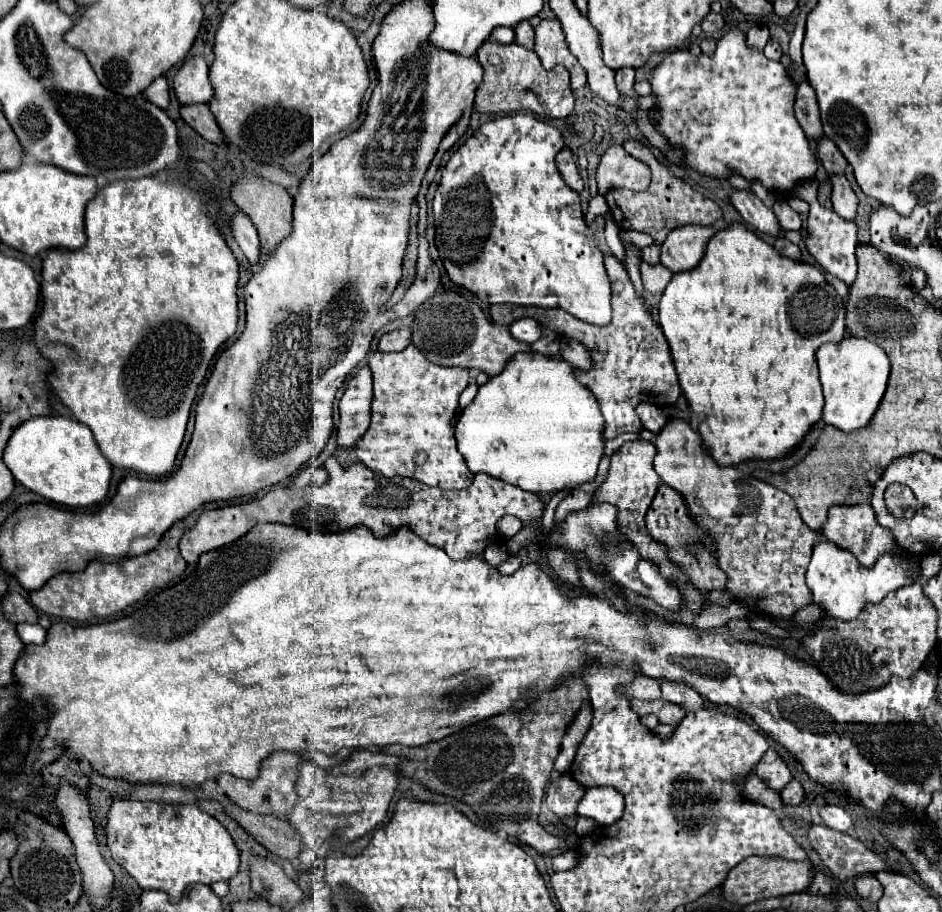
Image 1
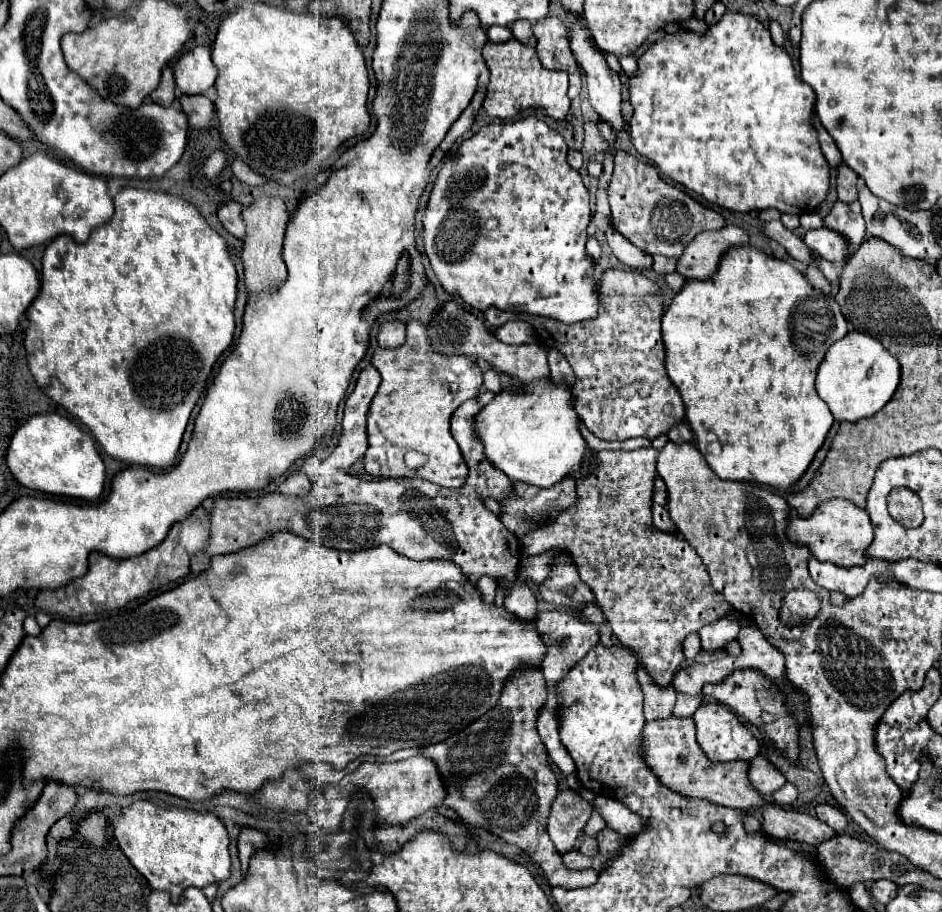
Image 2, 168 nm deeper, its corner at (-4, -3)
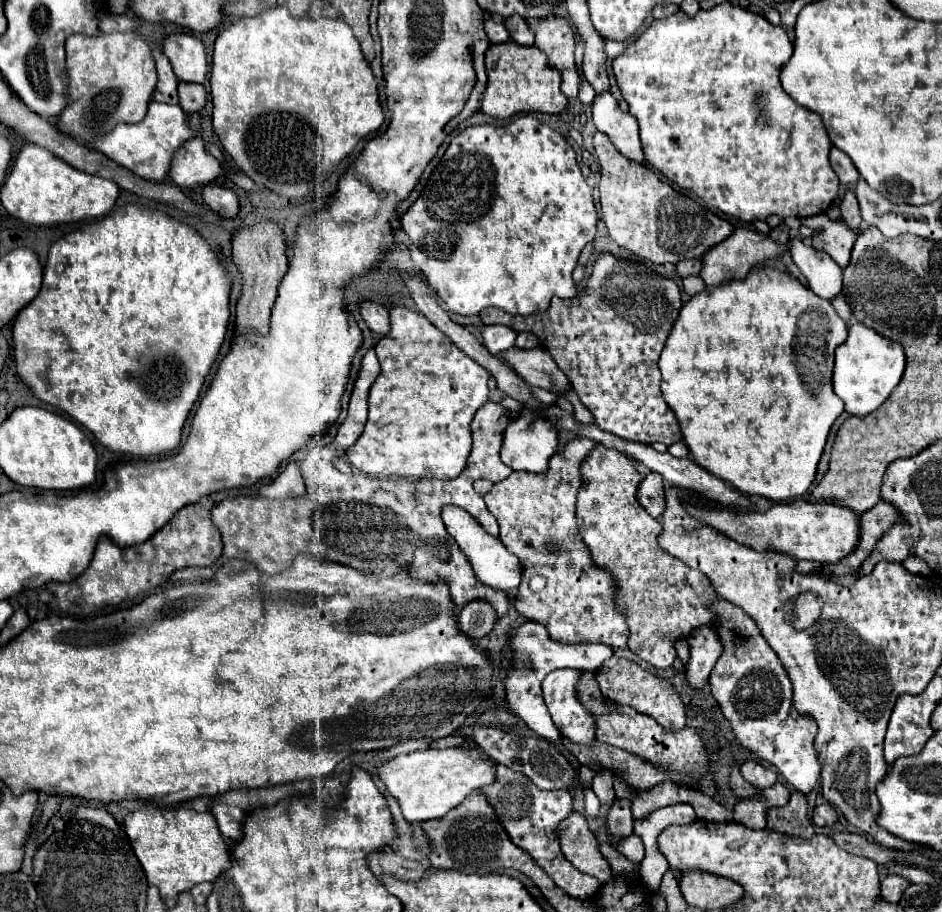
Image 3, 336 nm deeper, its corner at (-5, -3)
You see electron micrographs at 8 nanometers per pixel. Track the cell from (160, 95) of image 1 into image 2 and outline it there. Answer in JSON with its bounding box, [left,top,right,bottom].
[151,67,175,107]

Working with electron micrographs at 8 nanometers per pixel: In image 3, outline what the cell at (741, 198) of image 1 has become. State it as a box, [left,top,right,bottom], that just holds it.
[790,239,842,299]

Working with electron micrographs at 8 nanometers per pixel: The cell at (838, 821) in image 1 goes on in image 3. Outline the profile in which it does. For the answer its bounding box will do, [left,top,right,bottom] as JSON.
[812,803,838,827]

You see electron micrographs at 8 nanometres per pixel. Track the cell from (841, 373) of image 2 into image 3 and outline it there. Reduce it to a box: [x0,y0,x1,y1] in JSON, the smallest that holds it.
[834,323,906,417]

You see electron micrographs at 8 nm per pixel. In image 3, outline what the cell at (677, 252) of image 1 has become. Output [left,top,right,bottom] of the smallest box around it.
[700,227,788,287]

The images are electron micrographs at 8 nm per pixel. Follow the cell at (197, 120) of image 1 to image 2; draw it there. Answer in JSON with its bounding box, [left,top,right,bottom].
[181,95,215,129]

